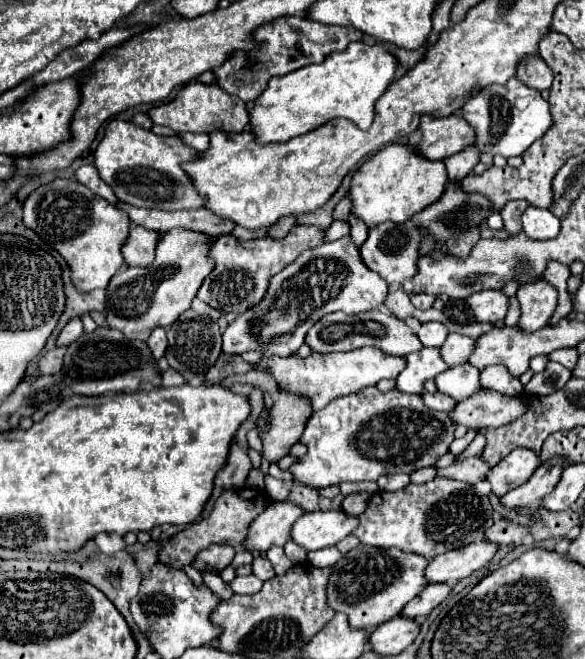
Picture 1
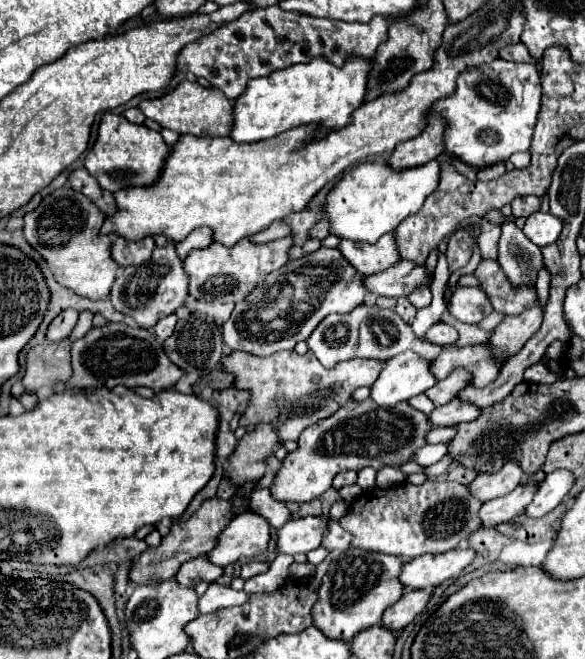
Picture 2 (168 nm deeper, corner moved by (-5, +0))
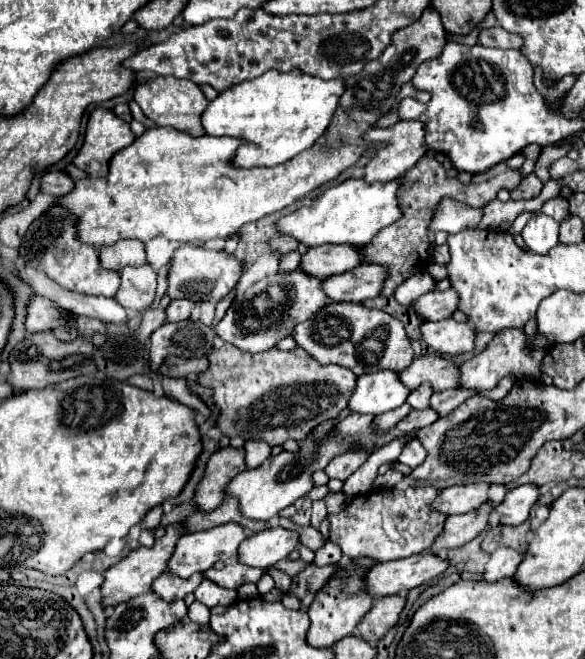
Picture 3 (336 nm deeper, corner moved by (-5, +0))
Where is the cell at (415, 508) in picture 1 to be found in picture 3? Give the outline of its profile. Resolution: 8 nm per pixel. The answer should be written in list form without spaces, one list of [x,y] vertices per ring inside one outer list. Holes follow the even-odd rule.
[[[410,486],[406,490],[374,490],[356,496],[342,512],[328,514],[330,540],[342,548],[348,558],[370,558],[376,562],[400,560],[420,554],[430,548],[434,538],[442,532],[446,516],[432,510],[438,494],[434,486]]]

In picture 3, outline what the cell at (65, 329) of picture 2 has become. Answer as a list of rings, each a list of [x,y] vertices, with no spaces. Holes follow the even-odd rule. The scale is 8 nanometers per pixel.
[[[38,294],[30,296],[30,302],[26,306],[26,320],[24,328],[28,332],[42,332],[42,330],[54,330],[58,326],[64,326],[64,310],[58,308],[52,300],[46,300]]]

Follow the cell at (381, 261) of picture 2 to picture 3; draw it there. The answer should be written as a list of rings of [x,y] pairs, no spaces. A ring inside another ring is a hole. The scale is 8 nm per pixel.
[[[334,244],[310,248],[300,260],[300,268],[308,272],[308,276],[314,276],[314,278],[322,278],[322,276],[326,278],[330,274],[346,272],[358,264],[362,264],[360,248],[334,246]]]

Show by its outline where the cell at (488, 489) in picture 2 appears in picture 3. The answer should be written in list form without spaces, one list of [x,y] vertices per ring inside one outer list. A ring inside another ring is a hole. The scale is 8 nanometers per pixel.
[[[484,482],[460,484],[442,490],[434,500],[434,510],[448,516],[466,514],[476,510],[484,502],[488,502],[488,484]]]

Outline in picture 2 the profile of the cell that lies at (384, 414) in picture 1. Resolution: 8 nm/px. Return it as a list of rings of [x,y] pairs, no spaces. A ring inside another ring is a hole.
[[[350,398],[334,416],[312,424],[300,434],[298,448],[286,456],[282,470],[276,474],[274,486],[270,488],[272,496],[280,502],[310,502],[332,488],[332,480],[338,472],[360,472],[368,466],[374,470],[384,466],[400,468],[428,444],[426,436],[432,428],[428,414],[418,412],[408,402],[396,404],[394,408],[378,408],[370,398],[362,402]]]

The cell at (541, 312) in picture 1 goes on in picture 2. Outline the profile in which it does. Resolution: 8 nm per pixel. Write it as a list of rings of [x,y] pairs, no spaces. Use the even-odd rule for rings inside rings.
[[[536,300],[534,308],[528,308],[526,312],[522,312],[522,316],[510,316],[510,318],[506,316],[504,322],[490,336],[488,344],[502,356],[504,354],[514,356],[518,348],[522,348],[540,328],[542,316],[544,316],[544,308]]]

